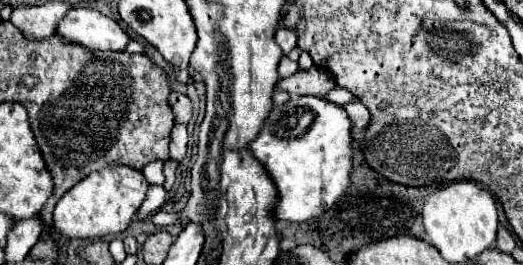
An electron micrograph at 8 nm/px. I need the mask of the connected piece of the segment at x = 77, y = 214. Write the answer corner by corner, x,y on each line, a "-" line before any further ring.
107,167
105,171
95,171
57,201
53,209
53,229
67,239
93,239
121,233
135,219
147,187
141,171
133,171
131,167

